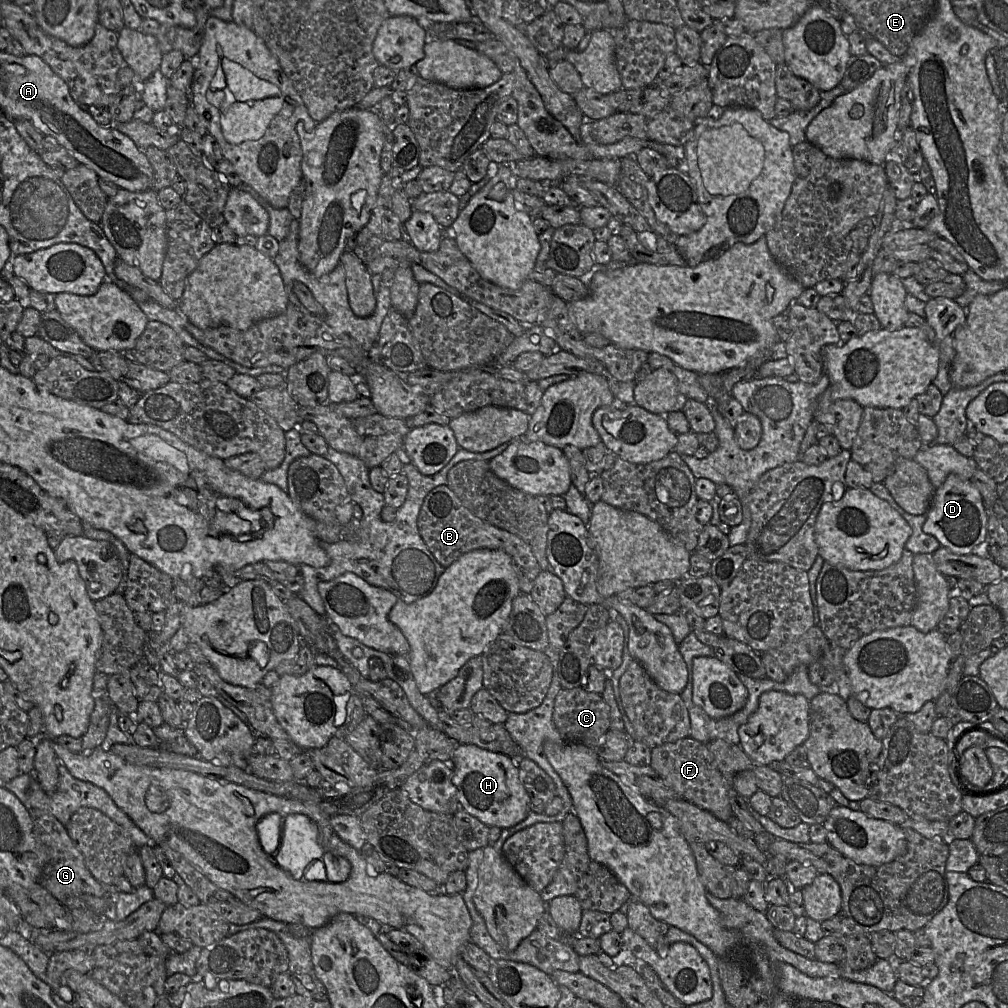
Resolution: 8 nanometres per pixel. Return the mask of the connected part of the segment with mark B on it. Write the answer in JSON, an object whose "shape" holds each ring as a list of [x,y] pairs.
{"shape":[[[447,485],[438,486],[427,494],[418,515],[417,525],[424,543],[445,568],[463,554],[473,550],[502,550],[512,558],[519,589],[524,594],[531,592],[535,579],[542,571],[531,547],[523,539],[476,517],[462,505],[456,494]]]}

